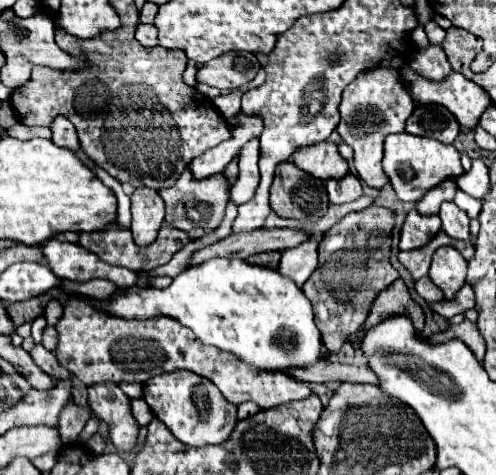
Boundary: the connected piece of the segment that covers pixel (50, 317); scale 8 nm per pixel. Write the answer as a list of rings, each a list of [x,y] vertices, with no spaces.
[[[49,300],[49,304],[45,306],[45,318],[47,318],[47,322],[55,324],[57,316],[61,316],[61,302],[59,300]]]

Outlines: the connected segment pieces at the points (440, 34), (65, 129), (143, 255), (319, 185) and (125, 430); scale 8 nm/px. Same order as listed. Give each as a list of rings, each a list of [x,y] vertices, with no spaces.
[[[431,16],[431,20],[425,24],[425,32],[427,32],[427,38],[429,38],[431,44],[441,44],[443,38],[445,38],[445,30],[439,28],[439,24],[433,20],[433,16]]]
[[[57,116],[53,122],[51,122],[51,132],[53,132],[53,144],[57,146],[63,146],[63,148],[69,148],[69,150],[79,150],[79,144],[77,144],[77,132],[71,124],[69,118],[65,116]]]
[[[109,224],[105,228],[105,262],[129,270],[145,270],[167,264],[177,250],[191,242],[191,236],[179,228],[163,224],[159,236],[149,246],[137,246],[129,228]]]
[[[281,162],[271,184],[271,208],[279,216],[303,218],[309,214],[323,216],[329,200],[325,182],[303,172],[293,162]]]
[[[97,384],[97,388],[89,388],[89,404],[95,416],[109,426],[109,440],[119,452],[133,452],[137,446],[139,424],[131,412],[131,400],[119,390],[117,384]]]

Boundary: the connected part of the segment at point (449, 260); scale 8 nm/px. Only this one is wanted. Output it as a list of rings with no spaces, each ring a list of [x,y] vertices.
[[[443,246],[433,254],[428,276],[445,292],[445,300],[452,300],[466,283],[467,270],[467,260],[453,246]]]

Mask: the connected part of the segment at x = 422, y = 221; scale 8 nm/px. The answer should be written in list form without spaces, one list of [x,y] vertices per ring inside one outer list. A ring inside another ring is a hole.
[[[411,210],[407,214],[403,230],[401,230],[399,248],[401,250],[421,248],[427,242],[431,242],[439,230],[441,230],[441,218],[437,214],[427,216],[427,214],[421,214],[417,210]]]

